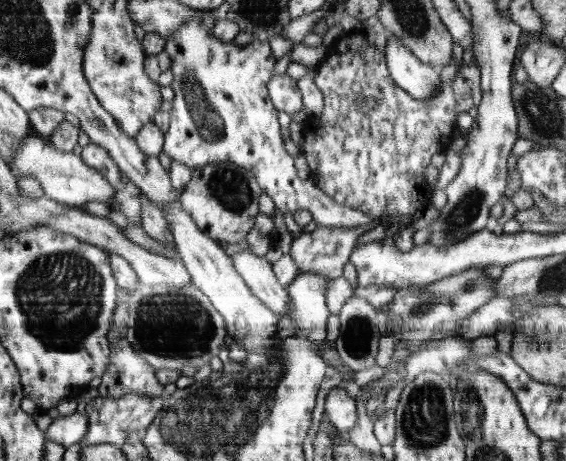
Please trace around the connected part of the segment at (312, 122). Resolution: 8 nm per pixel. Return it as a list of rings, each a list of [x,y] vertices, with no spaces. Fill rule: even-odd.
[[[359,28],[359,29],[358,29],[358,30],[356,30],[356,31],[355,31],[355,32],[346,32],[346,33],[345,33],[345,34],[344,34],[344,36],[343,36],[343,37],[342,37],[342,38],[341,38],[341,39],[340,39],[340,40],[339,40],[339,41],[338,41],[338,42],[337,42],[337,43],[336,43],[336,44],[334,44],[334,45],[333,45],[333,46],[332,46],[332,47],[328,47],[328,48],[326,48],[326,49],[325,49],[325,59],[324,59],[324,62],[322,62],[322,64],[321,64],[321,65],[320,65],[320,66],[319,66],[319,67],[317,67],[317,68],[316,68],[316,70],[315,70],[315,71],[314,71],[314,80],[315,80],[315,83],[316,83],[316,84],[317,84],[317,85],[318,85],[318,88],[319,88],[319,89],[320,89],[320,90],[321,90],[321,91],[322,91],[322,94],[323,94],[323,95],[324,95],[324,98],[325,98],[325,99],[324,99],[324,106],[323,106],[323,111],[322,111],[322,112],[321,112],[321,113],[320,113],[320,114],[319,114],[319,115],[318,115],[318,116],[316,116],[316,115],[315,115],[315,114],[314,114],[314,112],[312,112],[312,113],[309,113],[309,114],[308,114],[308,113],[307,113],[307,114],[306,114],[306,116],[307,116],[307,117],[306,117],[306,119],[305,119],[305,120],[304,120],[304,122],[303,122],[303,124],[304,124],[304,132],[302,132],[302,136],[303,136],[303,137],[304,137],[304,143],[303,143],[303,144],[302,144],[302,145],[301,145],[301,147],[300,147],[300,151],[301,151],[301,153],[303,153],[303,154],[304,154],[304,158],[306,158],[306,160],[307,160],[307,162],[308,162],[308,166],[309,166],[309,167],[310,167],[310,170],[311,170],[311,174],[312,174],[312,178],[313,178],[313,181],[314,181],[314,183],[315,183],[315,184],[316,184],[316,186],[317,186],[317,187],[318,187],[318,188],[321,188],[321,189],[322,189],[322,190],[323,190],[323,192],[324,192],[324,193],[326,193],[326,194],[327,194],[327,196],[328,196],[328,197],[330,197],[330,198],[331,198],[331,199],[332,199],[332,200],[333,200],[333,201],[334,201],[334,202],[336,202],[336,203],[338,203],[338,204],[341,204],[341,205],[344,205],[344,206],[347,206],[347,207],[350,207],[350,208],[353,208],[353,209],[356,209],[356,210],[359,210],[359,211],[360,211],[360,212],[361,212],[361,213],[364,213],[364,214],[367,214],[367,215],[368,215],[368,216],[371,216],[371,217],[372,217],[372,218],[373,218],[373,220],[375,220],[375,221],[376,221],[376,222],[379,222],[379,224],[382,224],[382,225],[385,225],[385,224],[388,224],[388,223],[390,223],[390,222],[401,222],[401,223],[402,223],[402,220],[405,220],[405,218],[407,218],[407,216],[412,216],[412,215],[413,215],[413,214],[416,214],[416,213],[417,213],[417,212],[418,212],[418,211],[419,211],[419,210],[422,210],[422,209],[423,209],[423,208],[425,208],[425,207],[426,207],[426,206],[427,206],[427,205],[428,205],[428,204],[429,204],[429,203],[430,203],[430,198],[431,198],[431,196],[432,196],[432,193],[433,193],[433,191],[434,191],[434,188],[432,188],[432,187],[430,187],[430,185],[428,185],[428,181],[426,181],[426,178],[425,178],[425,177],[424,177],[424,170],[426,170],[426,166],[428,166],[428,164],[430,164],[430,158],[432,158],[432,155],[433,155],[433,154],[436,154],[436,152],[444,152],[444,149],[445,149],[445,148],[446,148],[446,147],[447,147],[447,143],[449,143],[449,141],[450,141],[450,140],[451,140],[451,139],[452,139],[452,138],[453,138],[453,136],[454,136],[454,132],[453,132],[453,131],[454,131],[454,130],[455,130],[455,126],[456,126],[456,122],[457,122],[457,117],[456,117],[456,116],[457,116],[457,114],[458,114],[458,113],[459,113],[459,112],[466,112],[466,111],[468,111],[468,110],[470,110],[470,108],[474,108],[474,107],[476,107],[476,106],[478,106],[478,103],[479,103],[479,102],[480,102],[480,101],[481,101],[481,72],[480,72],[480,70],[479,70],[479,68],[478,68],[478,66],[477,66],[477,63],[476,63],[476,62],[474,62],[474,63],[470,63],[470,64],[468,64],[468,65],[467,65],[467,66],[466,66],[466,65],[464,65],[464,64],[463,64],[463,63],[462,63],[462,64],[460,64],[460,65],[459,65],[459,71],[458,71],[458,74],[457,74],[457,76],[456,76],[456,79],[454,79],[454,81],[452,81],[452,83],[445,83],[445,82],[443,82],[443,81],[441,81],[441,85],[440,85],[440,86],[439,86],[439,90],[437,90],[437,92],[435,92],[435,94],[433,94],[433,97],[432,97],[432,98],[429,98],[429,99],[428,99],[428,100],[417,100],[417,99],[416,99],[416,98],[412,98],[412,97],[411,97],[411,96],[410,96],[410,95],[409,95],[409,94],[408,94],[408,93],[407,93],[407,92],[406,92],[406,91],[405,91],[405,90],[404,90],[404,89],[403,89],[403,88],[402,88],[402,87],[399,87],[399,86],[398,86],[398,85],[397,85],[397,84],[396,84],[396,83],[394,83],[394,85],[392,85],[392,80],[390,80],[390,78],[388,78],[388,76],[389,76],[389,74],[388,74],[388,72],[387,72],[387,66],[386,66],[386,64],[385,64],[385,60],[384,60],[384,59],[383,59],[383,58],[381,58],[381,57],[380,57],[380,52],[379,52],[379,50],[377,50],[377,49],[376,49],[376,46],[372,46],[372,44],[370,44],[370,42],[368,42],[368,40],[367,40],[367,38],[366,38],[366,37],[364,37],[364,35],[363,35],[363,30],[362,30],[362,29],[361,29],[361,28]],[[356,96],[364,96],[364,98],[366,98],[366,104],[367,104],[367,106],[368,106],[368,107],[369,107],[369,108],[370,108],[370,114],[368,114],[368,115],[364,115],[364,114],[361,114],[361,113],[359,113],[359,112],[358,112],[358,111],[356,111],[356,110],[355,110],[355,107],[354,107],[354,100],[355,100],[355,98],[356,98]]]

